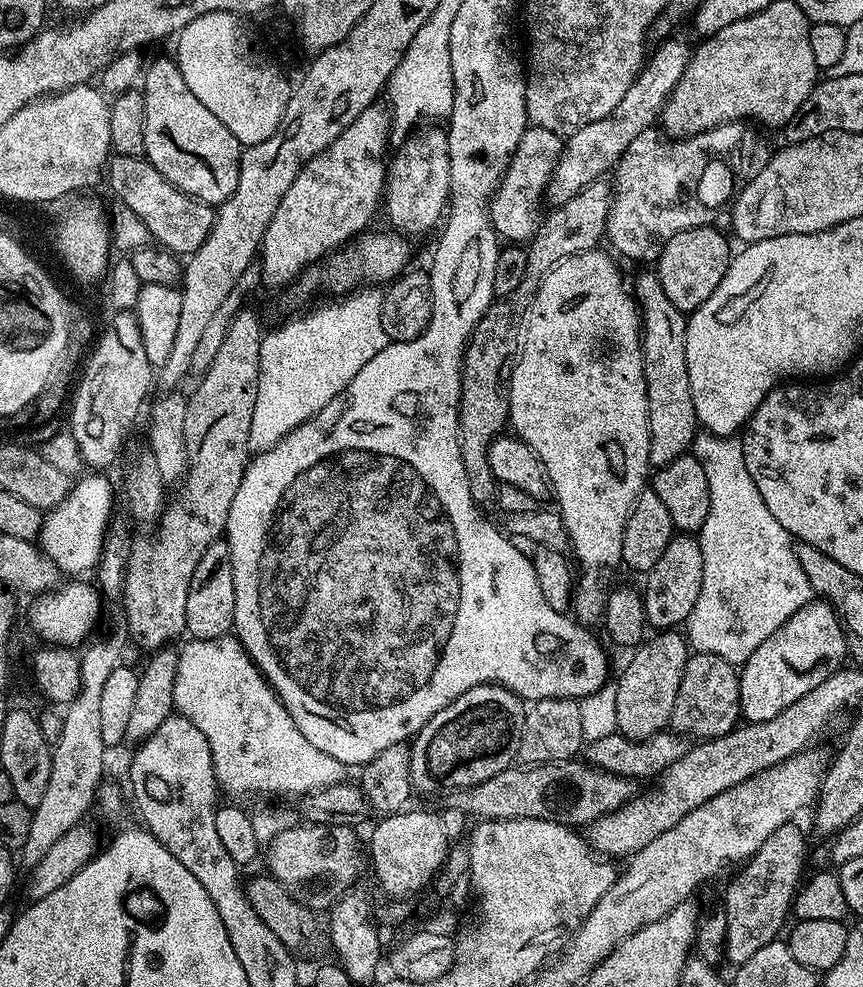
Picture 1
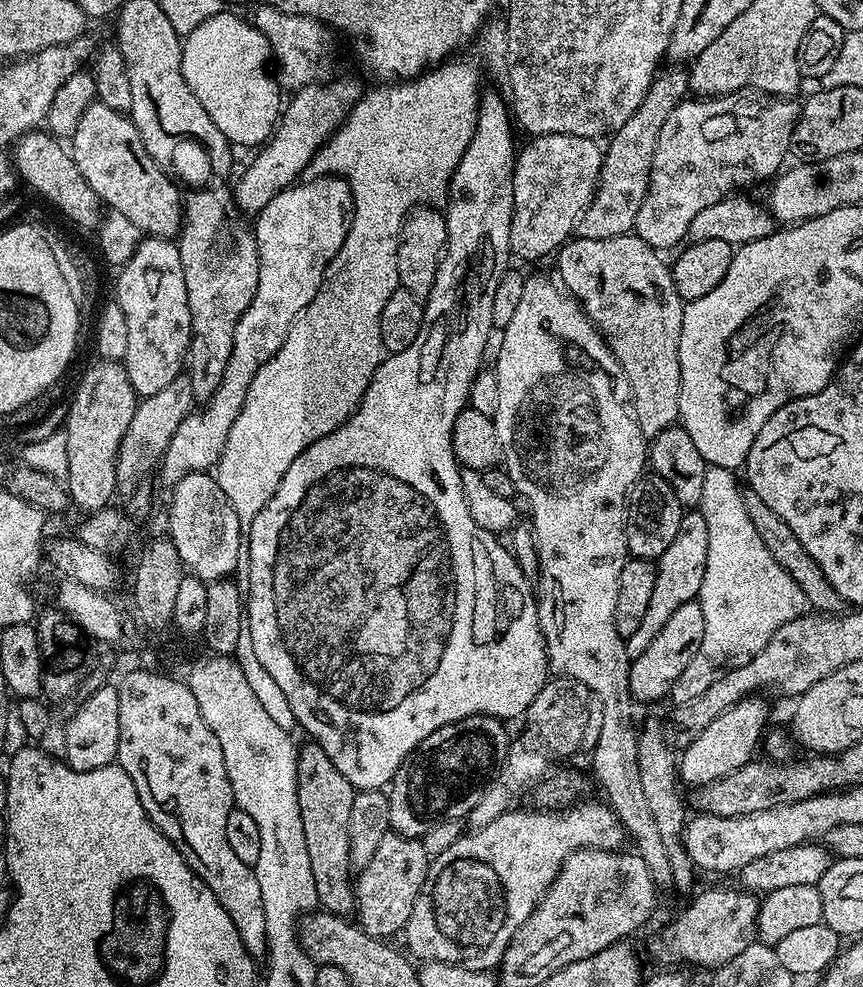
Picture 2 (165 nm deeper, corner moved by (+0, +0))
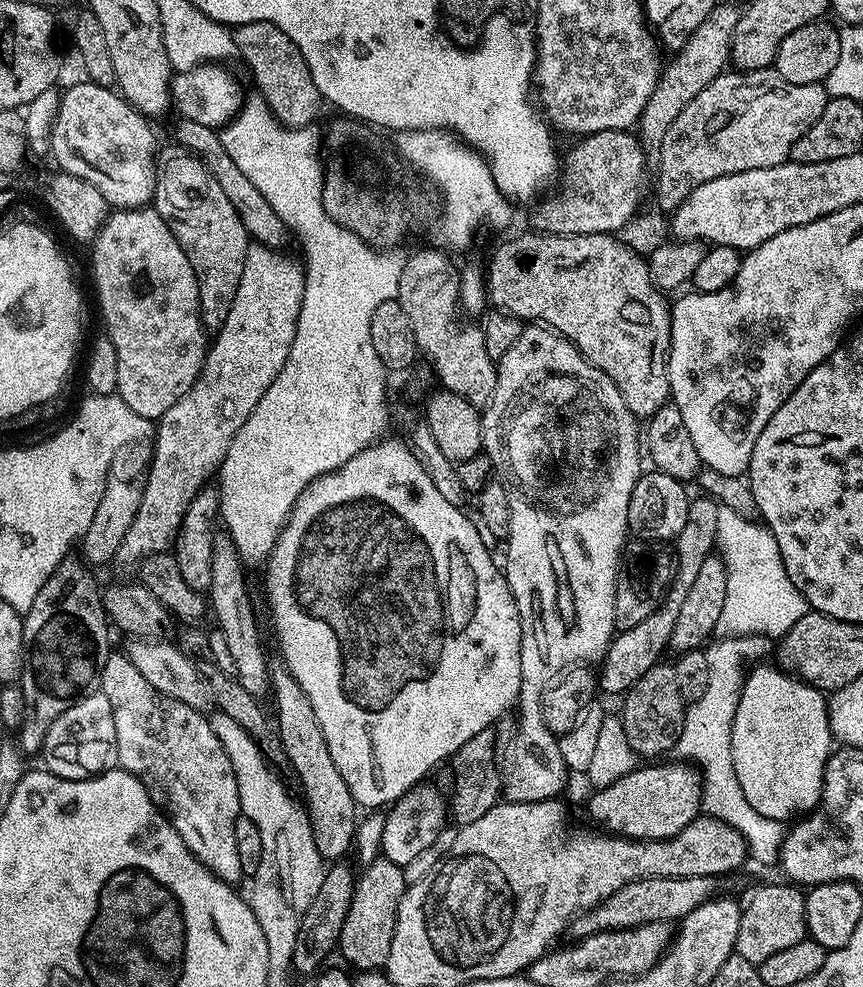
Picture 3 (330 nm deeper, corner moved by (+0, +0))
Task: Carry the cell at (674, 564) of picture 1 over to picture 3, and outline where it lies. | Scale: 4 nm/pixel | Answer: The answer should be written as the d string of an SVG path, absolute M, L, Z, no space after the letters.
M707 494L693 499L688 505L686 526L682 526L682 534L678 534L674 541L674 559L676 562L676 576L672 580L672 587L664 596L664 601L638 626L617 631L613 635L606 651L603 653L604 665L598 668L598 688L601 693L609 692L617 698L623 697L655 664L661 663L660 656L669 651L674 634L674 624L678 622L678 614L686 603L686 594L690 594L690 586L694 586L694 578L698 575L702 562L713 555L718 542L718 510L721 505Z

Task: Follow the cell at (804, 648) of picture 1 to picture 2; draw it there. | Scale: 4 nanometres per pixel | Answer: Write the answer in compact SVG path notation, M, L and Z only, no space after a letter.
M756 694L745 696L734 706L722 710L722 714L683 749L678 760L678 776L683 783L685 780L691 786L703 786L752 763L757 755L756 747L762 744L764 723L768 720L768 704L760 698Z

